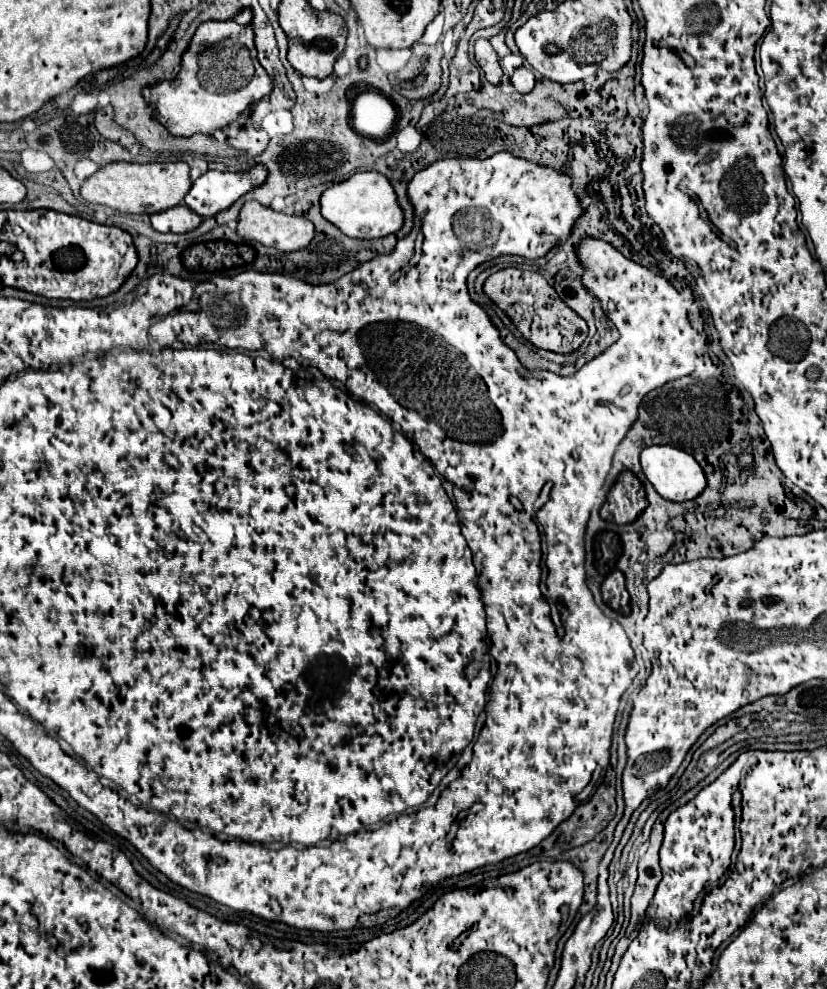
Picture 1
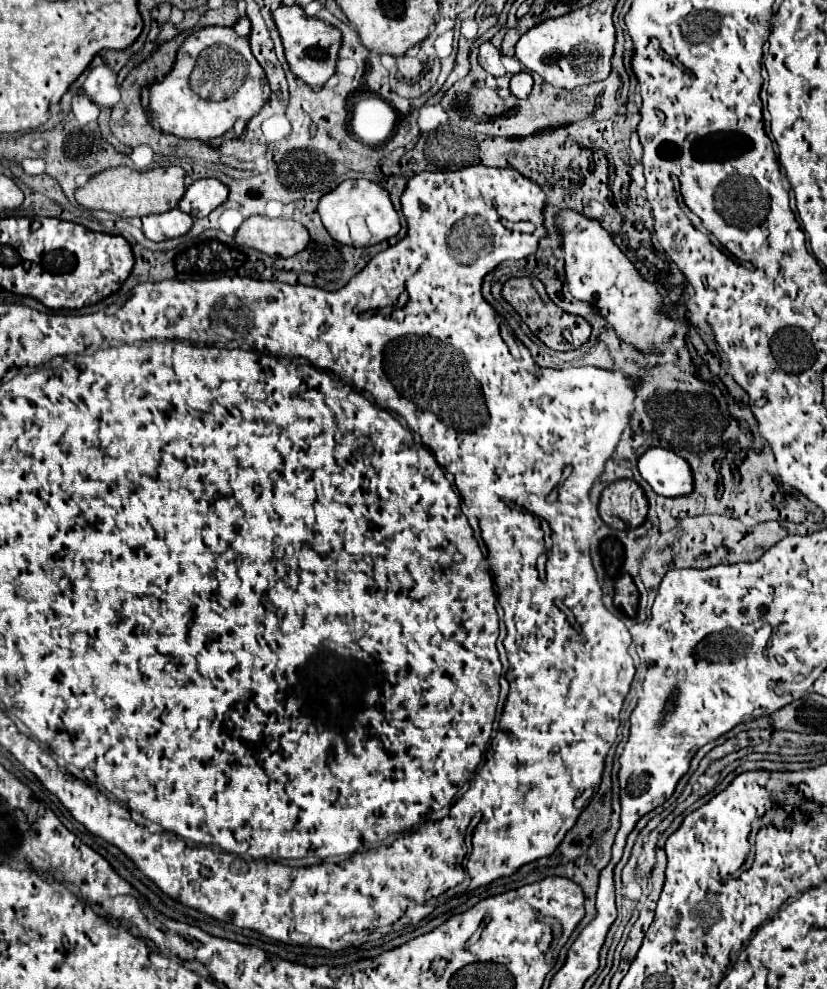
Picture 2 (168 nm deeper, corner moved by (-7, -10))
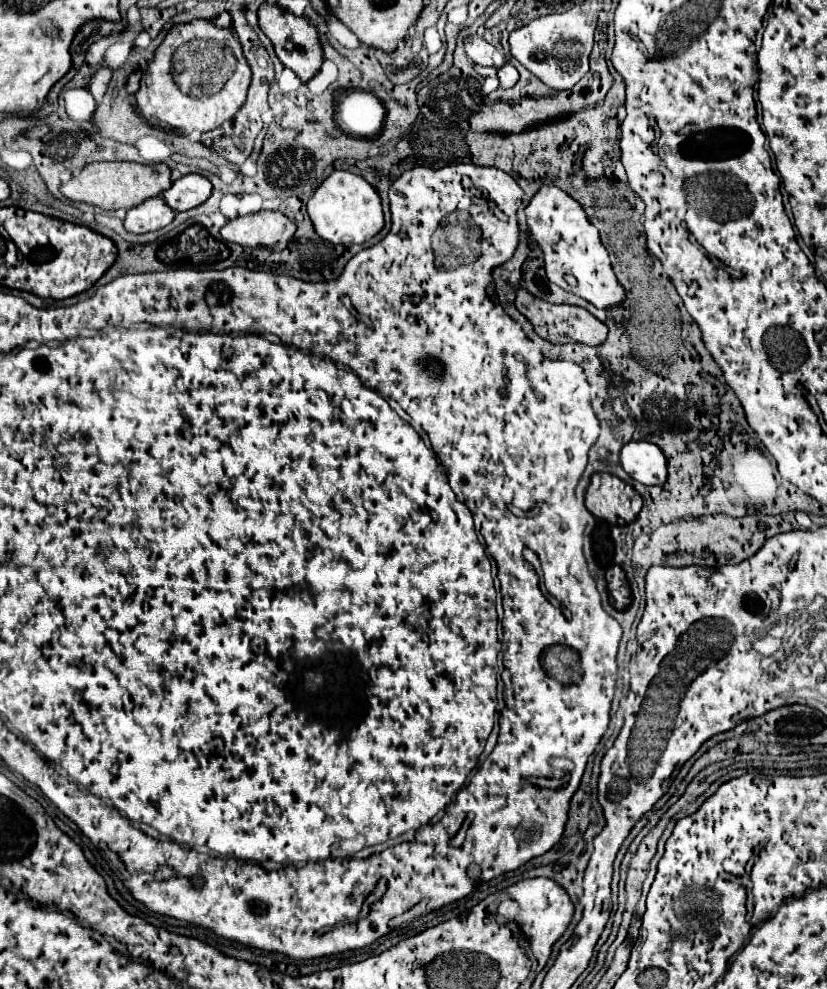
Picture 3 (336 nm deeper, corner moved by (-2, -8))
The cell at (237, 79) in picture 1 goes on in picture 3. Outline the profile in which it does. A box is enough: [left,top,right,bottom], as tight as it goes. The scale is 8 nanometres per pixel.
[135,19,251,133]

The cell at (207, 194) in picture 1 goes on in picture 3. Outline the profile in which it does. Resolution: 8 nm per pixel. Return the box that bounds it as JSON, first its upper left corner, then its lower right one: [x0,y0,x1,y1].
[163,173,213,211]

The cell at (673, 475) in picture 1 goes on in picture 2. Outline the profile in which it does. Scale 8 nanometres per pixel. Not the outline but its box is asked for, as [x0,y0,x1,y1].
[638,447,694,497]

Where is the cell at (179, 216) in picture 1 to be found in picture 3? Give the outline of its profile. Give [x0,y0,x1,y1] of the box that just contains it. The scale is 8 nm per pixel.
[125,197,175,233]

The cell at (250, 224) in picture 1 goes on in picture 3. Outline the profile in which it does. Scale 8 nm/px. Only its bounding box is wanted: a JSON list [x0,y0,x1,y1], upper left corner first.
[221,211,295,251]

